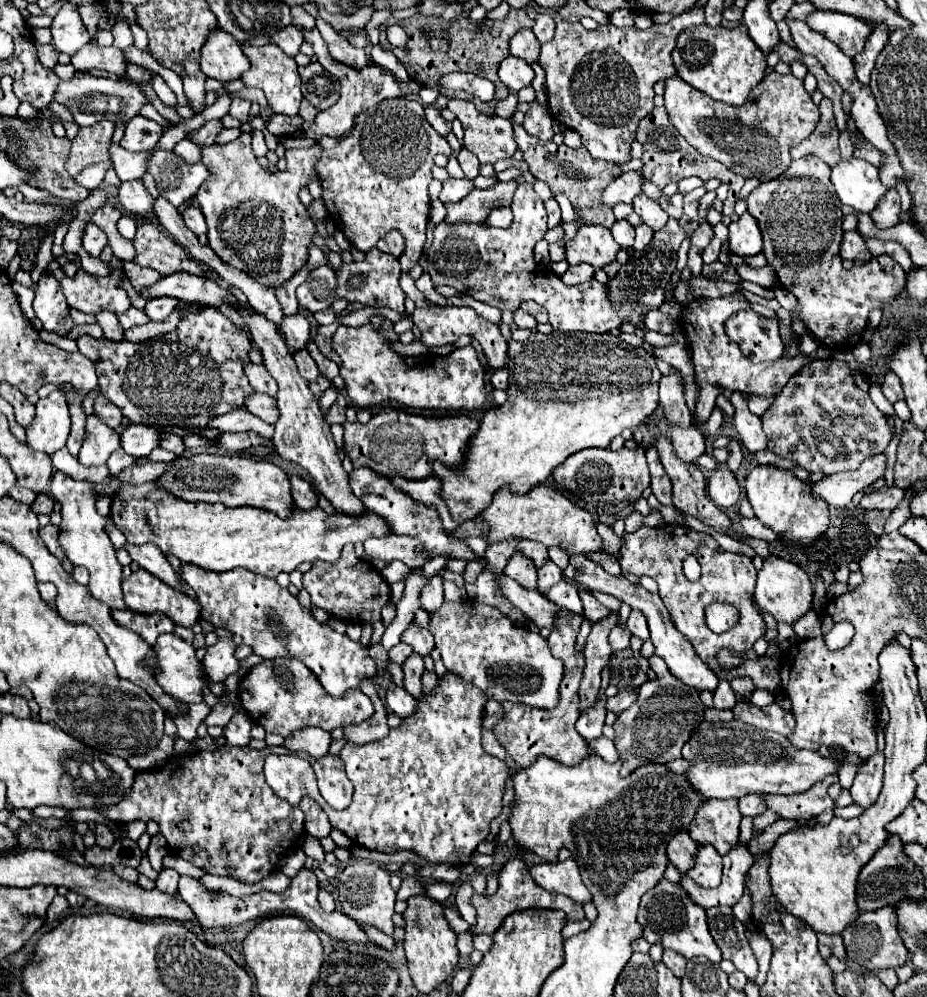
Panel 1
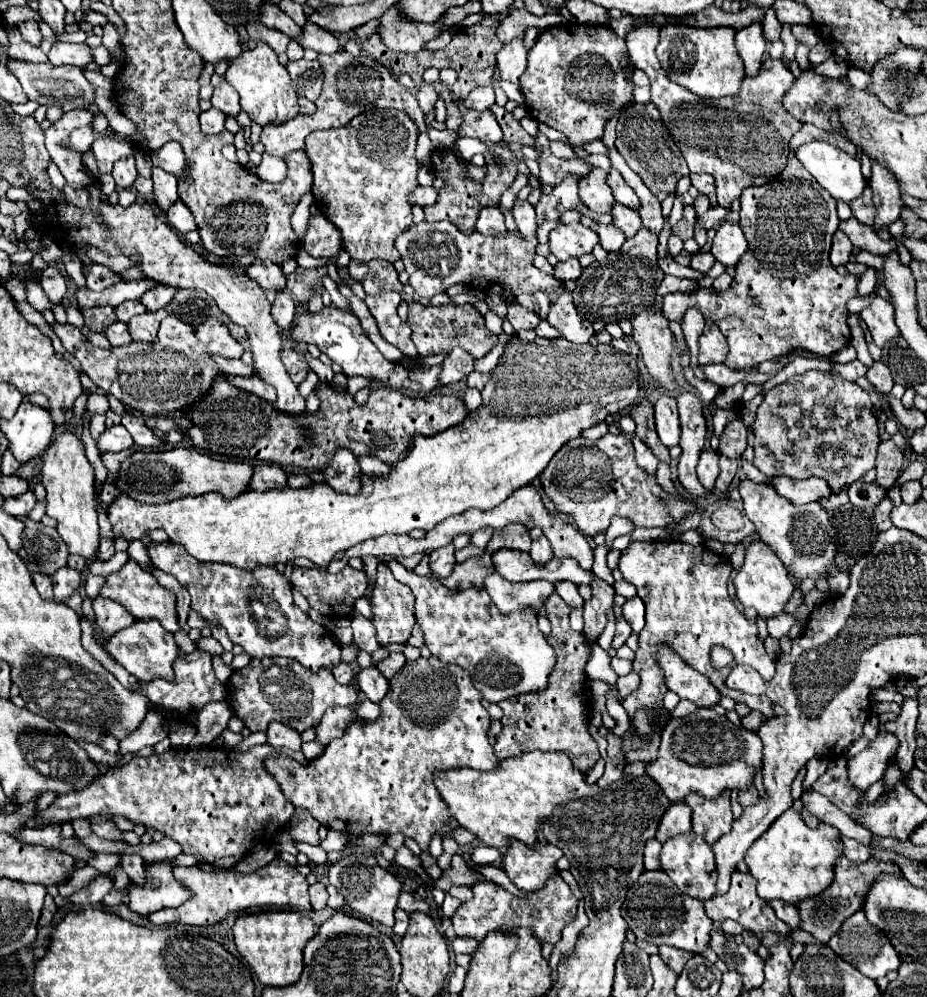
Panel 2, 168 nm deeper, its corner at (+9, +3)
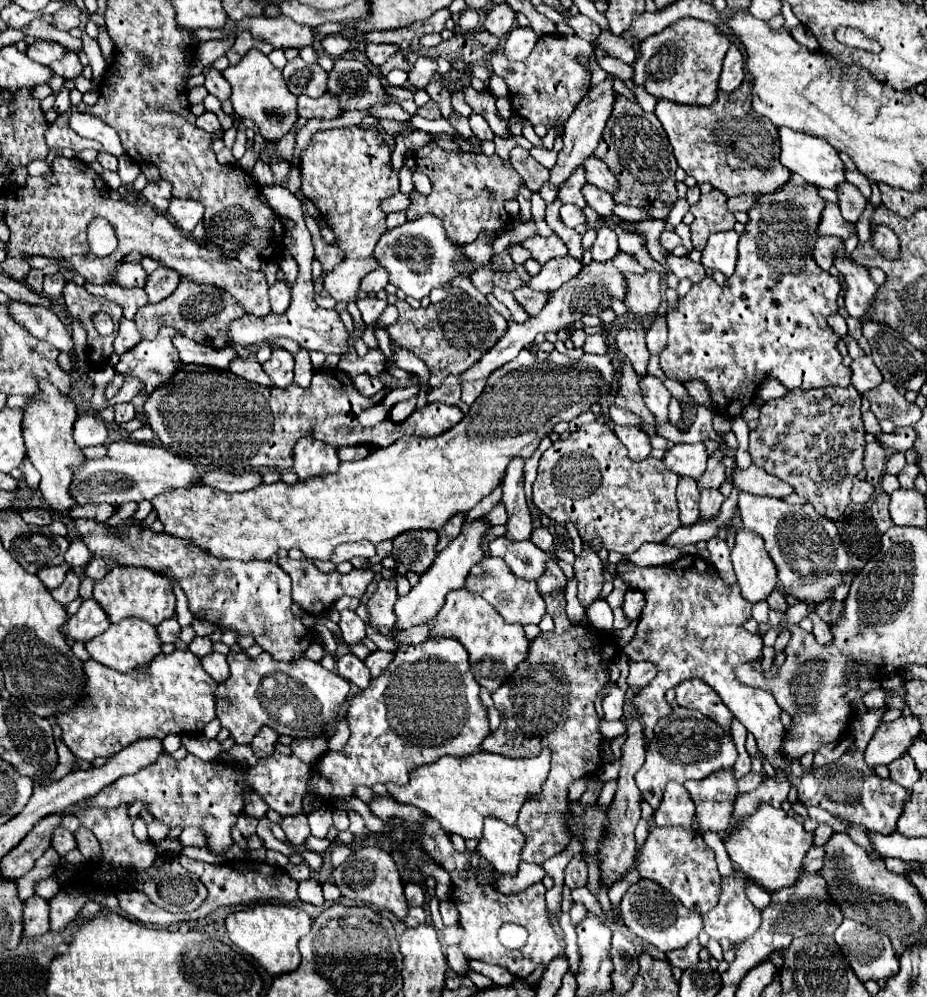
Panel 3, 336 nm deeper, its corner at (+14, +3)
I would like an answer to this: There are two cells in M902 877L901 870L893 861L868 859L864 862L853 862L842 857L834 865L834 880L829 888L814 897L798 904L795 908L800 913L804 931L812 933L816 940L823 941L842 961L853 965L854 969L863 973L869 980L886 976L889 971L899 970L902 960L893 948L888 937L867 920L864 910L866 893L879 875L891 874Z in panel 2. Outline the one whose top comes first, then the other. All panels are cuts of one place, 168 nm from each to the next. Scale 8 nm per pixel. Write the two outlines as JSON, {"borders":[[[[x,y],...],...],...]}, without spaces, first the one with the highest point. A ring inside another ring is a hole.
{"borders":[[[[845,856],[842,857],[834,865],[834,880],[831,886],[795,907],[798,909],[803,922],[802,928],[804,928],[804,931],[812,933],[819,942],[823,941],[828,944],[831,936],[839,930],[842,923],[856,911],[862,910],[866,893],[869,893],[874,880],[879,875],[891,874],[891,871],[895,871],[895,876],[902,877],[901,870],[893,861],[881,861],[872,858],[864,862],[853,862],[846,859]]],[[[864,910],[856,911],[847,918],[839,930],[831,936],[827,947],[832,949],[842,961],[853,965],[854,969],[858,969],[858,972],[869,977],[869,980],[876,980],[886,976],[889,971],[899,970],[902,964],[897,950],[893,948],[888,937],[877,926],[869,923]]]]}

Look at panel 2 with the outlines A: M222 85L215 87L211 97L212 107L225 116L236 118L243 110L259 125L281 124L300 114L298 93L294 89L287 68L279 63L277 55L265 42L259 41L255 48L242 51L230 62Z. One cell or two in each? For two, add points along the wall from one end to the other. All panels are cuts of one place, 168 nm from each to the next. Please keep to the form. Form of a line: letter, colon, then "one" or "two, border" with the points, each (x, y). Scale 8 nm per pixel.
A: two, border (225, 82), (235, 90), (242, 109)

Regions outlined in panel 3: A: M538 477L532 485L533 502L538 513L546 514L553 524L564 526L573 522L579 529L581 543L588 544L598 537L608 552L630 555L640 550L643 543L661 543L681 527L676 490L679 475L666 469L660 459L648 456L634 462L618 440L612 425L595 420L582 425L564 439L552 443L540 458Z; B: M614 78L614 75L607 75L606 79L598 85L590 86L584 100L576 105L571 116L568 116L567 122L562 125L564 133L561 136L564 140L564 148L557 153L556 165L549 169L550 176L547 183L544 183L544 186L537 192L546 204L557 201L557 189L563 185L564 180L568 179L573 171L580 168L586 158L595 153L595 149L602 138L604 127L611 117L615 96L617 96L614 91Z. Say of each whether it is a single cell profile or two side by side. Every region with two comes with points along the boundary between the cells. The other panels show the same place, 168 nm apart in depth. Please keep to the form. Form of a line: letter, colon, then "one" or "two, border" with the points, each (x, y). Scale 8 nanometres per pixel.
A: one
B: one

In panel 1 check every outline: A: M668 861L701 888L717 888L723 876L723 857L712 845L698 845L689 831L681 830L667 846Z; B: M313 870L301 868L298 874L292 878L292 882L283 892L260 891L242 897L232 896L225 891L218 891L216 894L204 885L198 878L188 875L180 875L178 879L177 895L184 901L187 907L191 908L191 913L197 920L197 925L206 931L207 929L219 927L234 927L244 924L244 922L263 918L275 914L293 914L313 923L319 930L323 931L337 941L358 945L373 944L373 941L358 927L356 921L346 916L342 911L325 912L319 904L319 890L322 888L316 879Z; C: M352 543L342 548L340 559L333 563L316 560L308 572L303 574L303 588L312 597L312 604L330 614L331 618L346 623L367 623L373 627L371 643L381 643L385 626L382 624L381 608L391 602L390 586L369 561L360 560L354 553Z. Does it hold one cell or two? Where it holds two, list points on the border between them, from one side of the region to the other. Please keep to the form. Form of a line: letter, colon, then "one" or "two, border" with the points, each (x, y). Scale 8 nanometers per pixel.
A: two, border (699, 845), (692, 857), (692, 863), (686, 869), (685, 874)
B: one
C: one

